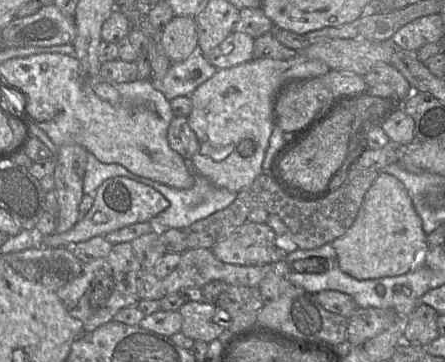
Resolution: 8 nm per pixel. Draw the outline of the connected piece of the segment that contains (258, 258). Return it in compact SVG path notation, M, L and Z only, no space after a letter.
M250 221L211 250L219 260L242 266L275 263L285 260L288 254L276 246L276 234L269 225Z

